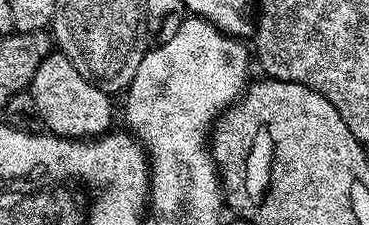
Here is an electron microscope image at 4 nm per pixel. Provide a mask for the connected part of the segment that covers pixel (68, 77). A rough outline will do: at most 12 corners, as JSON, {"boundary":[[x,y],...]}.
{"boundary":[[65,54],[38,64],[30,87],[44,130],[109,133],[113,99]]}

